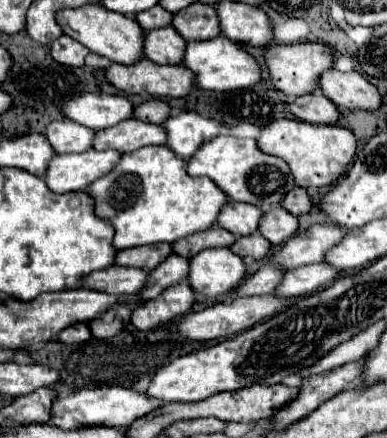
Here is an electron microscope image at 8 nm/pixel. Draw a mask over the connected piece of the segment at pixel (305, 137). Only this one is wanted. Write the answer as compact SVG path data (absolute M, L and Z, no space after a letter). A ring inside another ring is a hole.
M279 119L261 127L257 147L267 155L275 155L287 161L299 187L325 187L345 175L353 161L357 139L349 129L341 125L313 125L293 119Z

